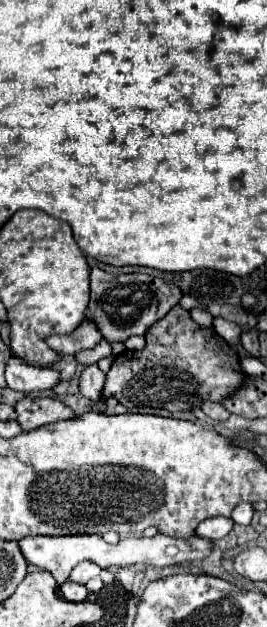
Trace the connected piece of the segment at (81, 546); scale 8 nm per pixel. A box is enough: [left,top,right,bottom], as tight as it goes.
[18,534,214,584]

